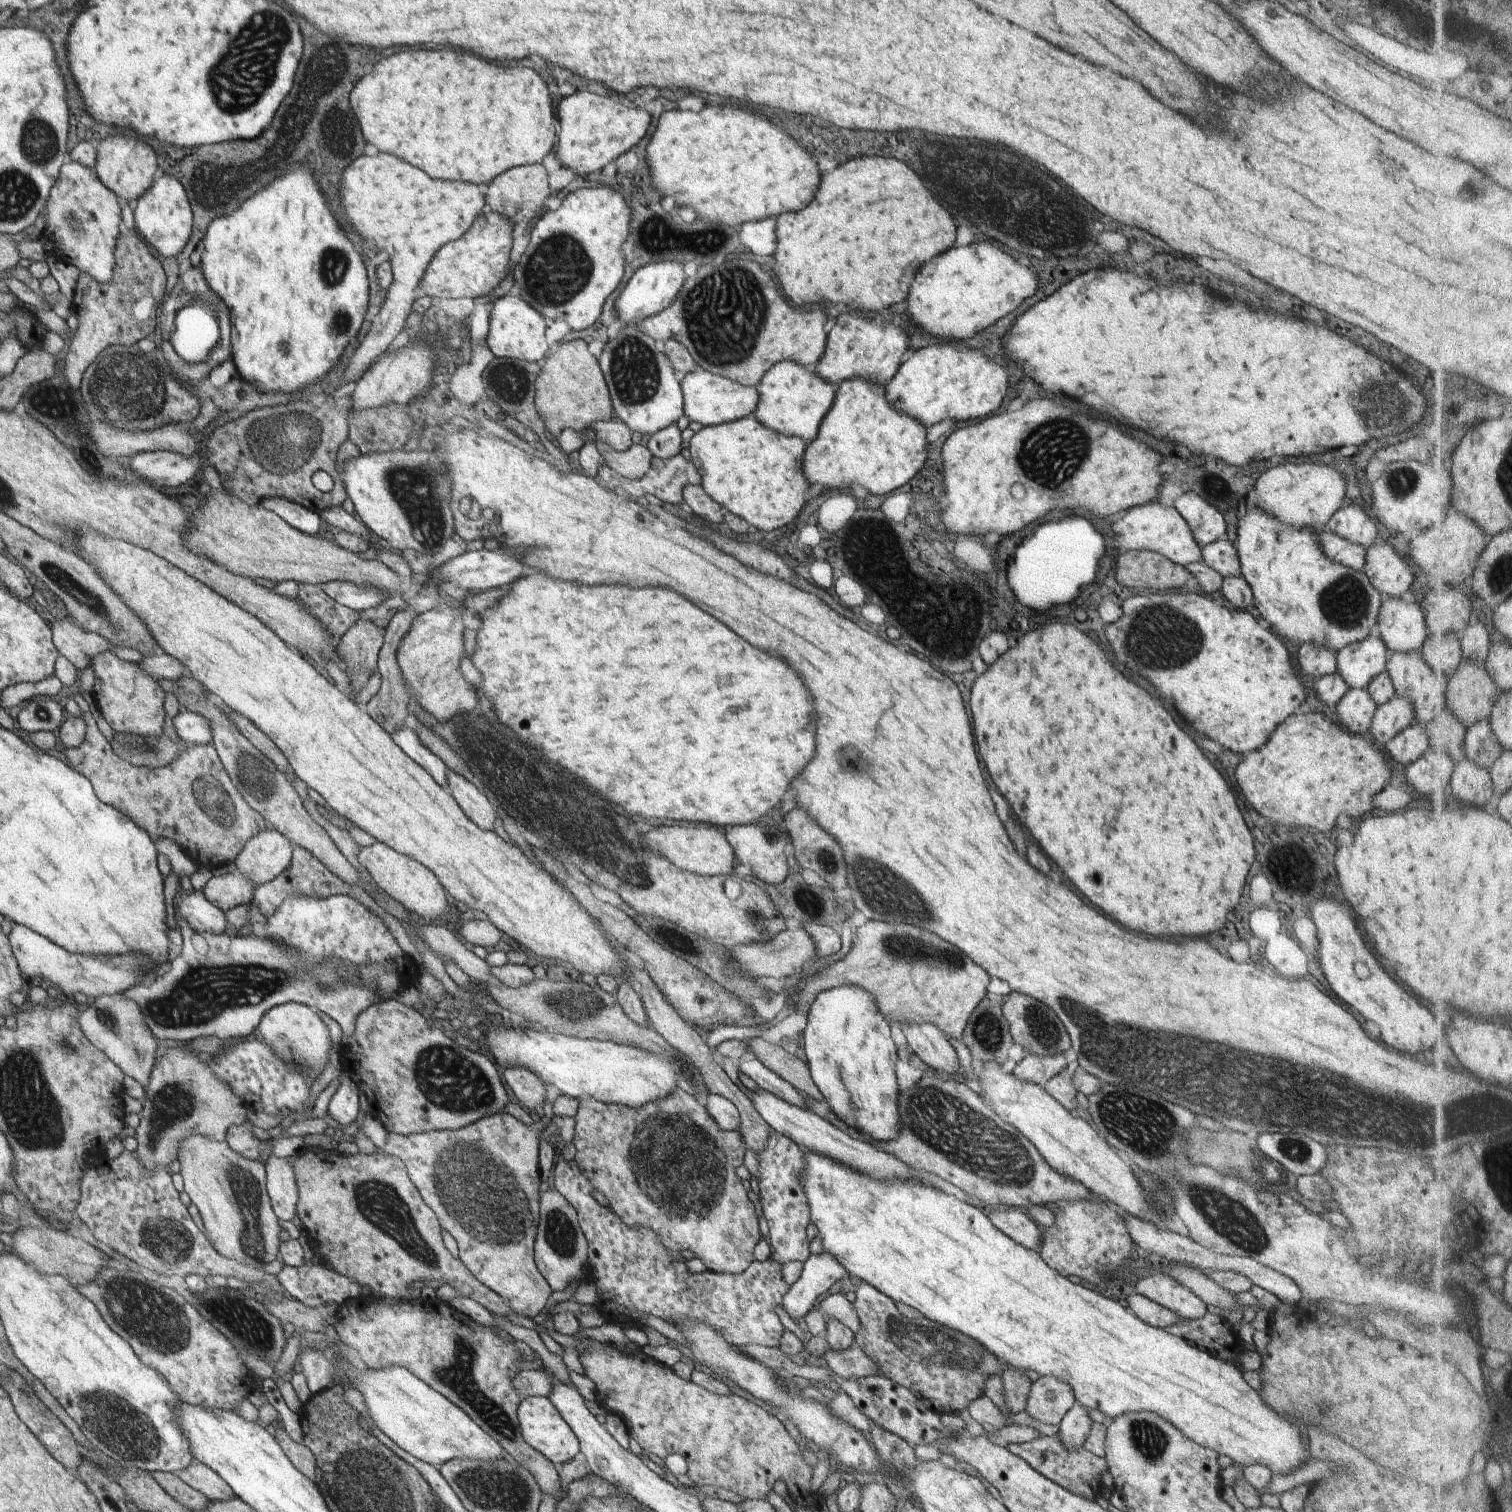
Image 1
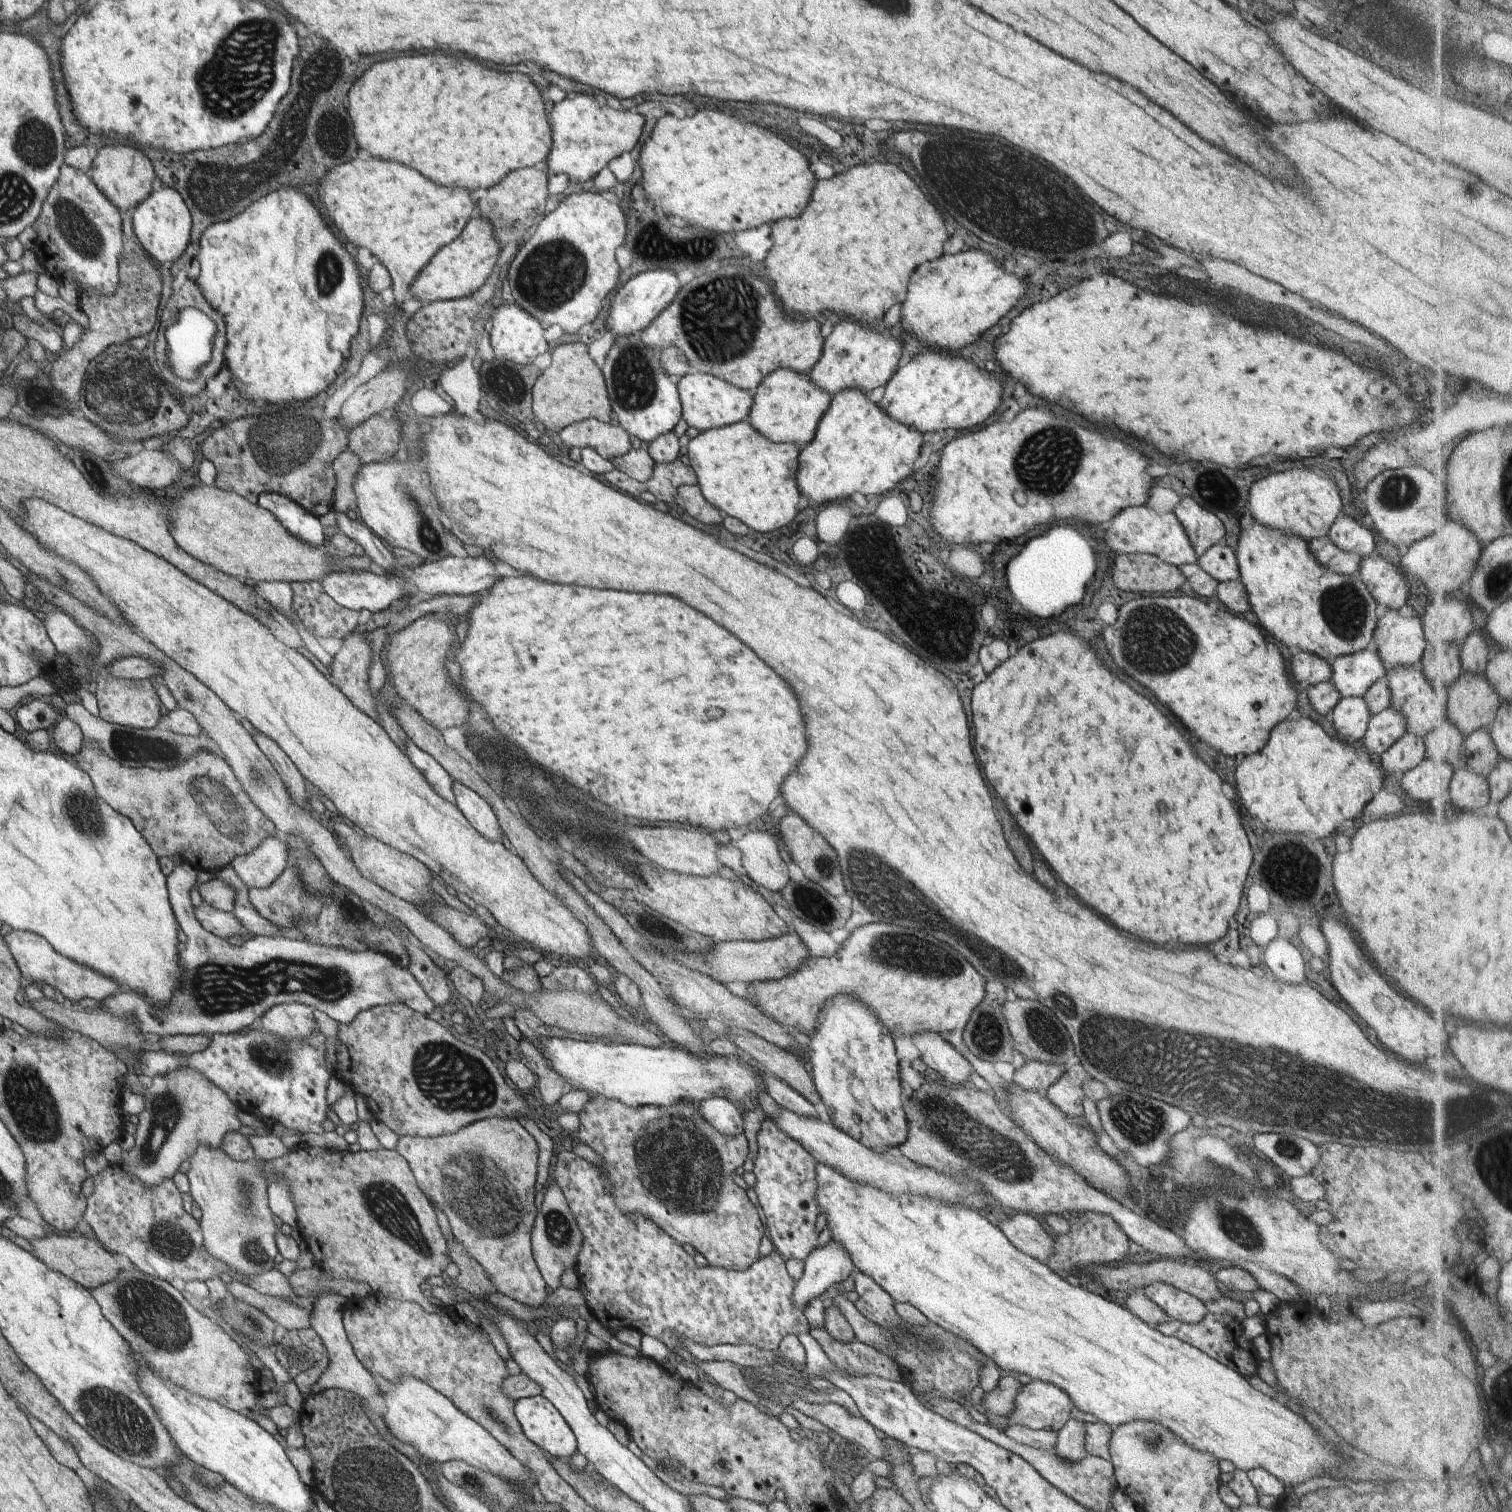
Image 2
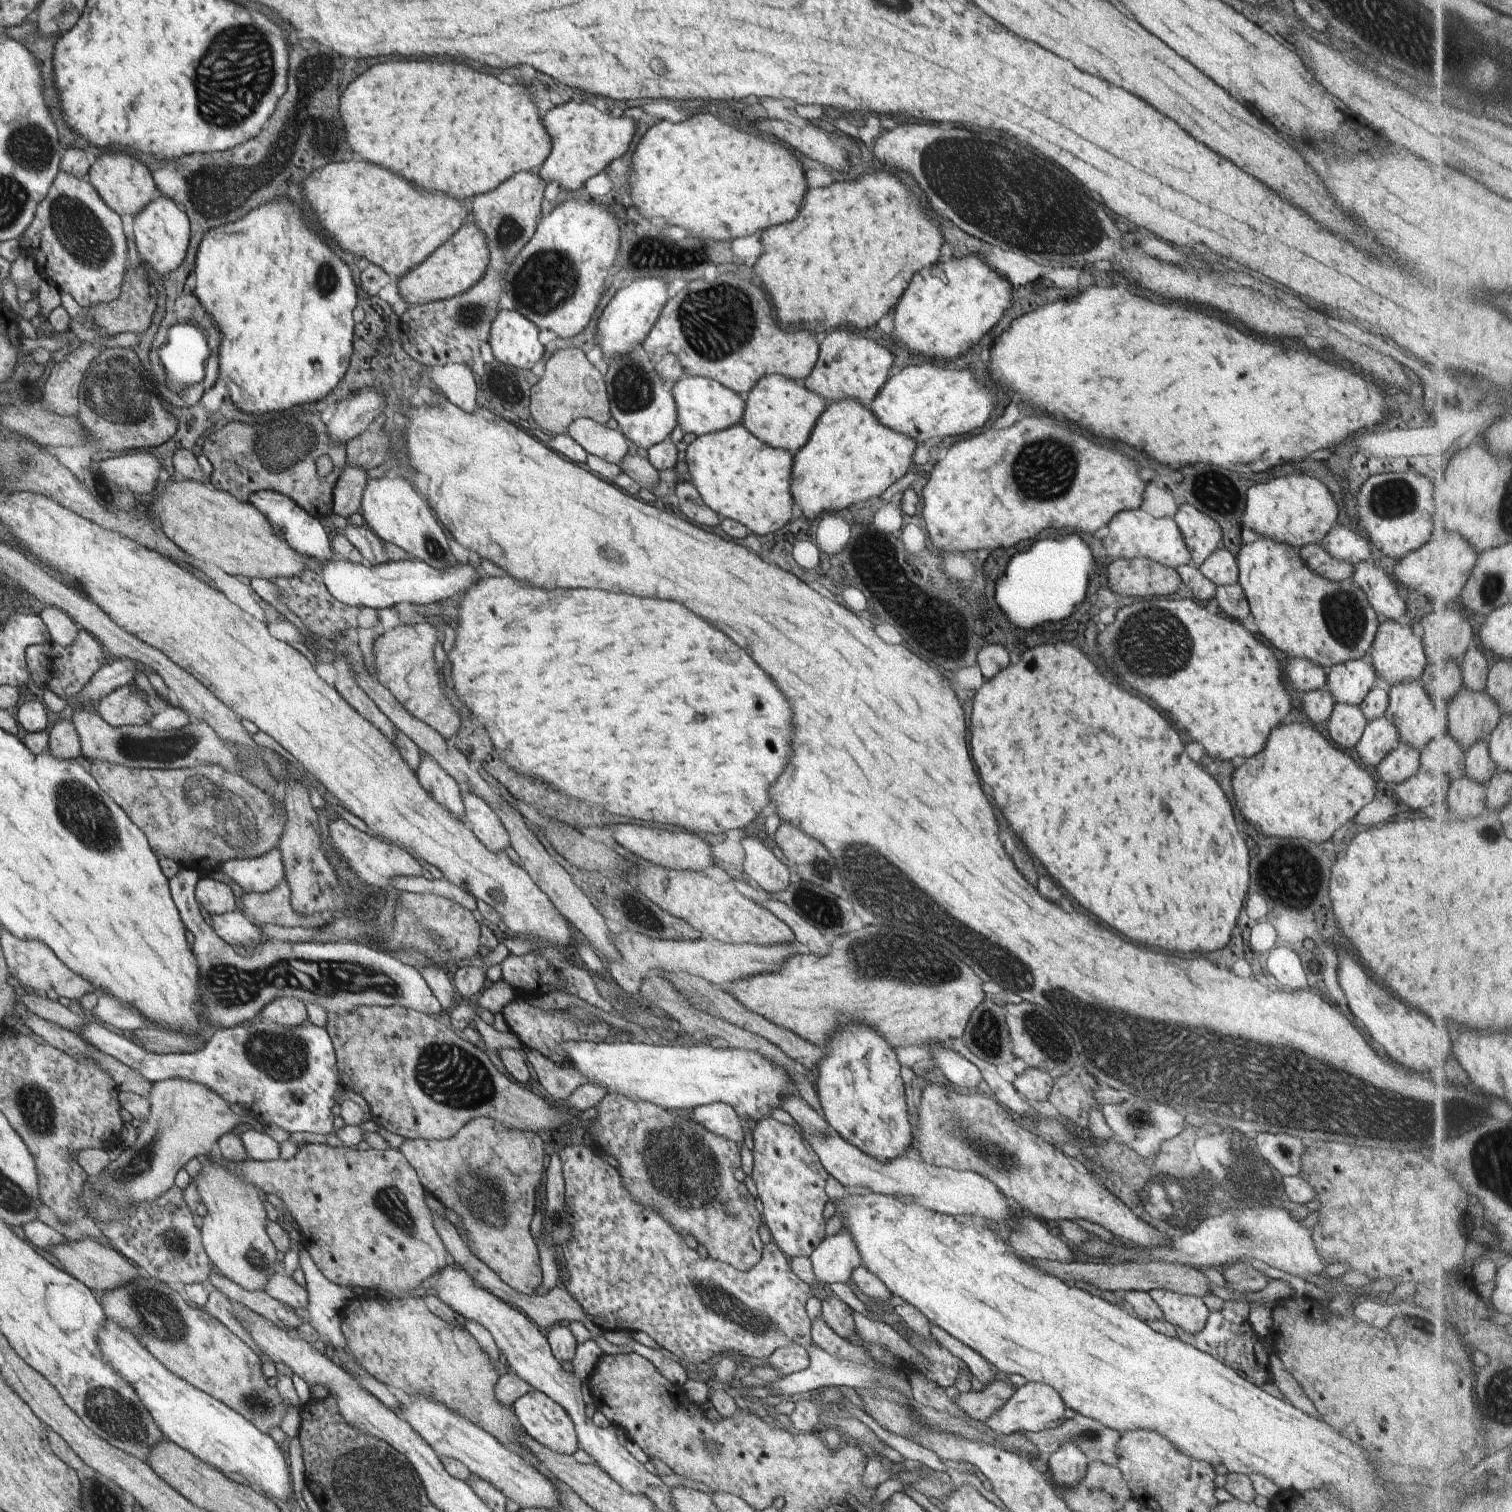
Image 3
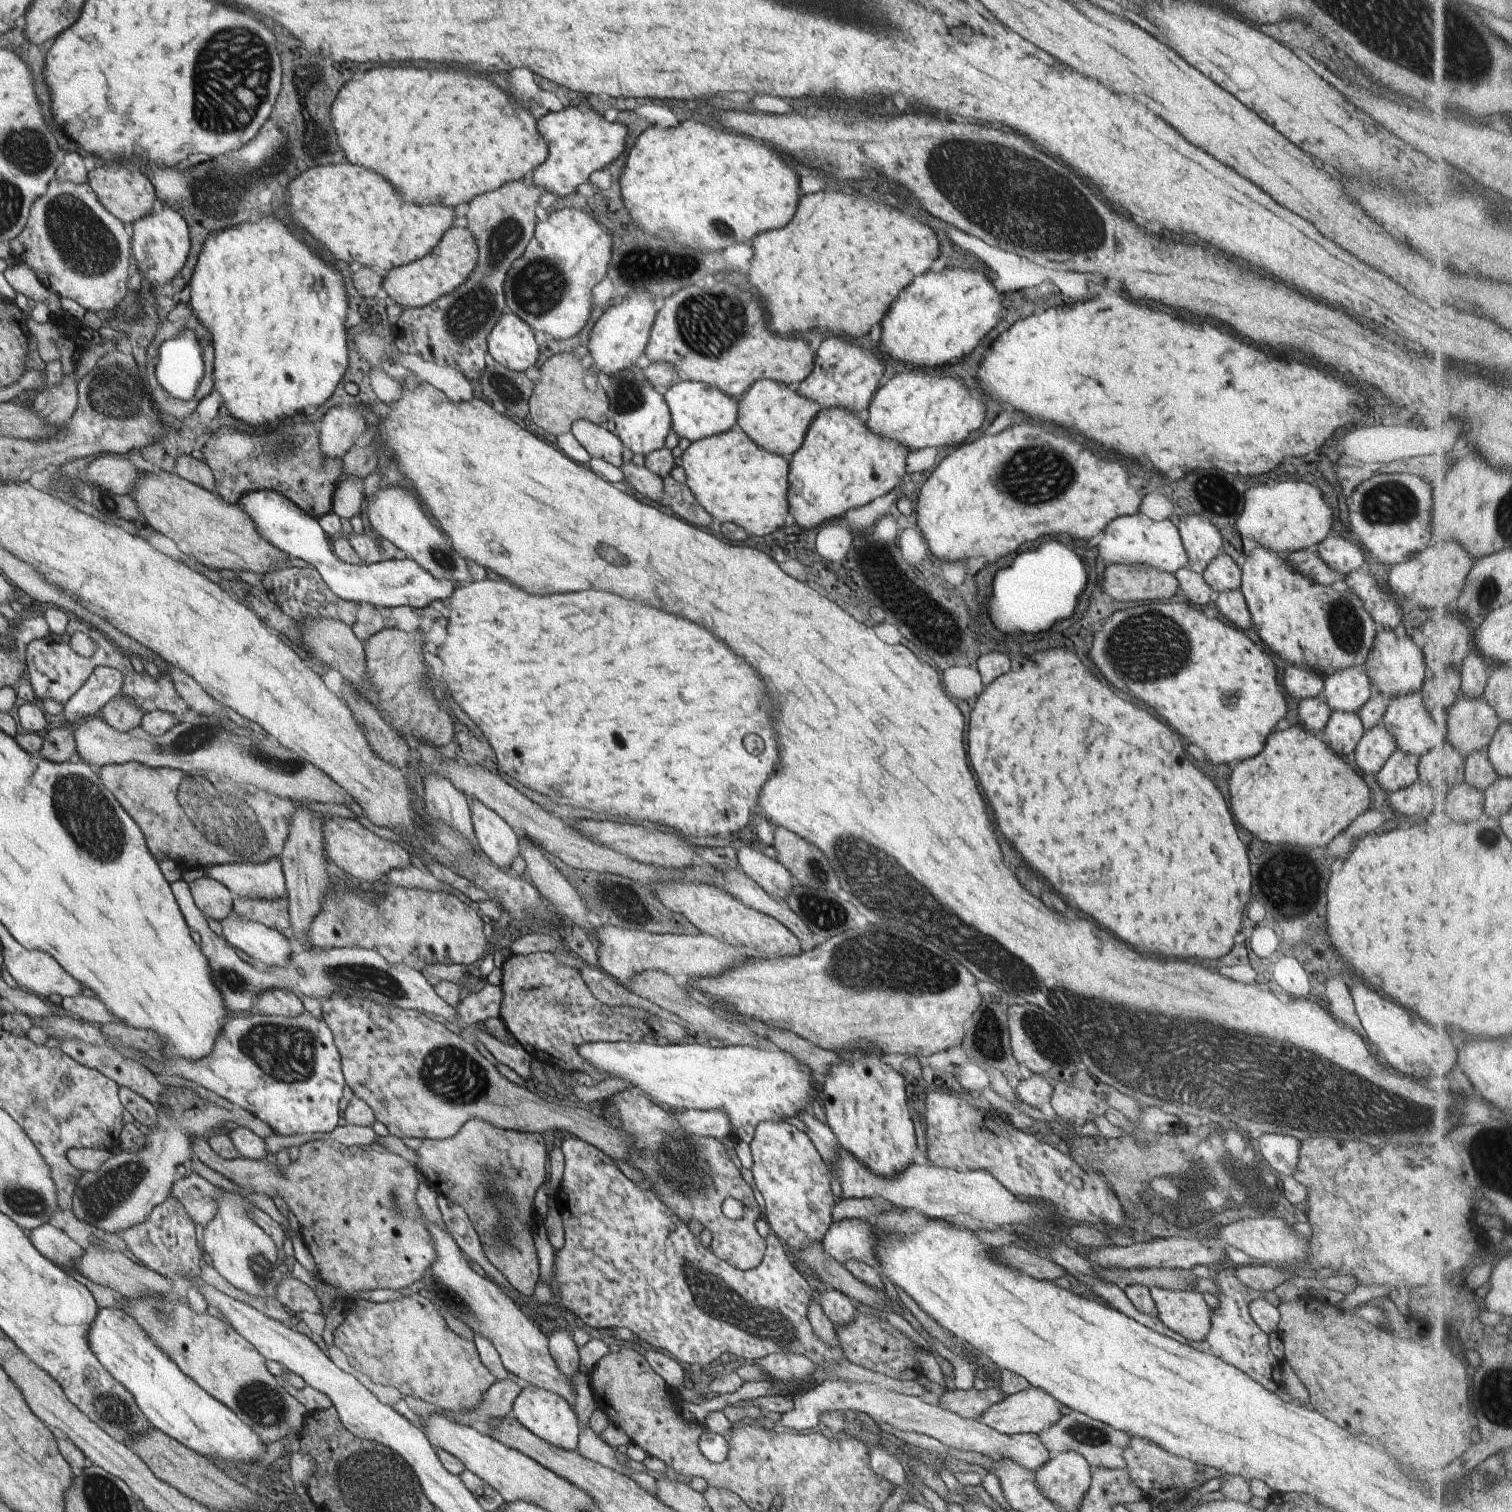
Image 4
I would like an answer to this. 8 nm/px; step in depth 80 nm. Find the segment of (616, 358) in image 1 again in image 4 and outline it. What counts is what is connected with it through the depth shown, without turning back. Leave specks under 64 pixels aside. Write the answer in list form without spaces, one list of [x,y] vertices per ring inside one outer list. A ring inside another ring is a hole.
[[[638,364],[628,370],[620,370],[609,378],[610,390],[607,398],[610,404],[610,414],[616,425],[616,436],[626,448],[634,454],[645,456],[665,448],[666,439],[672,430],[672,412],[664,400],[664,390],[656,389],[650,384],[649,376]]]

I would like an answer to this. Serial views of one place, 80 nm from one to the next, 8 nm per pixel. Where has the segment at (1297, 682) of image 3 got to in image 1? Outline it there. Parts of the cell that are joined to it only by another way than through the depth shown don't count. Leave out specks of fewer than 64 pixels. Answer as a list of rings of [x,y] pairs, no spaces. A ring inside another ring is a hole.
[[[1312,642],[1298,646],[1298,671],[1304,676],[1326,676],[1337,670],[1336,653]]]

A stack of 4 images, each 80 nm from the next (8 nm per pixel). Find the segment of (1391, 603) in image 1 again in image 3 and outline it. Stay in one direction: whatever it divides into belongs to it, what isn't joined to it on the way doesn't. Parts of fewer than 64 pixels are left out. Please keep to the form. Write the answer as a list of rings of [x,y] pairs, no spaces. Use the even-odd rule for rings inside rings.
[[[1386,618],[1382,624],[1379,624],[1370,656],[1372,666],[1378,672],[1376,674],[1378,681],[1385,687],[1396,685],[1396,682],[1404,682],[1408,678],[1420,680],[1427,664],[1421,632],[1418,628],[1410,628],[1405,620],[1396,621]]]

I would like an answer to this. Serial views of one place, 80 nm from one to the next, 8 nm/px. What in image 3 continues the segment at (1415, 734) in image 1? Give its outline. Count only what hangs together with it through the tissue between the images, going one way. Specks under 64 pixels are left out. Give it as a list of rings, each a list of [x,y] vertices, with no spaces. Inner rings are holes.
[[[1400,742],[1394,750],[1382,758],[1376,772],[1389,787],[1408,780],[1421,770],[1420,751],[1406,742]]]

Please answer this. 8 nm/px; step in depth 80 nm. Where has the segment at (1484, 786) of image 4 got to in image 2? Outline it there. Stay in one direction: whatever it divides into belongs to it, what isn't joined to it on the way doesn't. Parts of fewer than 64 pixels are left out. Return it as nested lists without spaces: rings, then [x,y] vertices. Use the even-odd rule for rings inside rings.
[[[1478,730],[1468,737],[1469,768],[1476,774],[1491,777],[1505,760],[1498,750],[1498,744],[1491,730]]]

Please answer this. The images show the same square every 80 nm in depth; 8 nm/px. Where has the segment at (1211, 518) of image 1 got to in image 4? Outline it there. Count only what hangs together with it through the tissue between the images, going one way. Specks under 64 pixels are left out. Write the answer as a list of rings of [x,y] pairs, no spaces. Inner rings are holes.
[[[1188,514],[1180,520],[1178,530],[1188,556],[1188,567],[1202,574],[1208,564],[1223,552],[1218,528],[1204,517]]]

